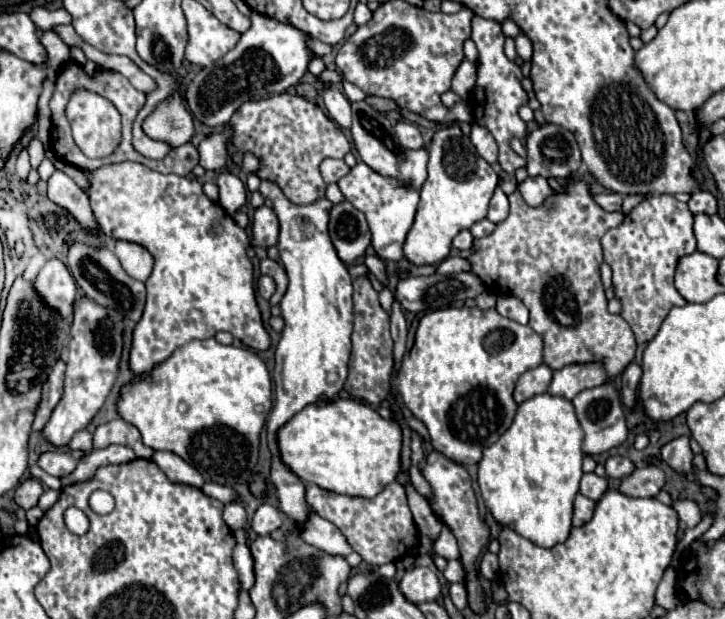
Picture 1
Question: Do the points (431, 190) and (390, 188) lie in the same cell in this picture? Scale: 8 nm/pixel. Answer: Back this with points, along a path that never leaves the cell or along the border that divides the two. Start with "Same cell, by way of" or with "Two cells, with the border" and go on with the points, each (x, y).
Two cells, with the border (405, 261), (403, 246), (414, 224), (419, 203), (419, 191)

